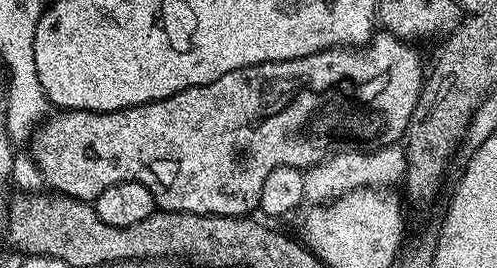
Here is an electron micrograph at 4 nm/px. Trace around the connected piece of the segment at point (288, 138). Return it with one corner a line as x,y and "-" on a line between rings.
385,32
375,33
365,46
354,48
339,48
336,50
321,50
312,56
300,56
296,60
280,60
279,62
261,62
255,66
245,66
239,70
228,72
220,76
220,80
212,80
212,84
193,86
181,90
167,98
149,102
143,106
129,106
127,110
113,110
107,114
97,114
91,110
58,110
51,113
35,129
32,135
32,157
42,172
43,183
53,188
59,195
79,198
84,202
93,203
95,198
104,192
104,188
112,188
112,184
121,182
139,182
152,192
154,205
160,210
172,212
186,212
196,214
215,214
224,217
250,216
258,210
260,192
264,188
264,180
272,168
291,166
300,171
313,168
326,161
331,154
338,151
361,150
363,152
381,151
381,146
390,146
393,142
401,143
404,135
410,128
412,112
422,94
424,81
424,66
418,55
417,45
411,44
405,38
398,38
394,34

